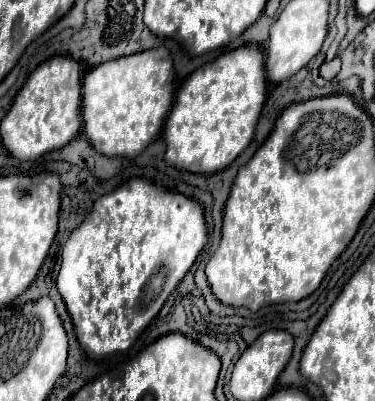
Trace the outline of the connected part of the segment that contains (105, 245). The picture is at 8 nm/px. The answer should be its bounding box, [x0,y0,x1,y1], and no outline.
[58,179,208,359]

